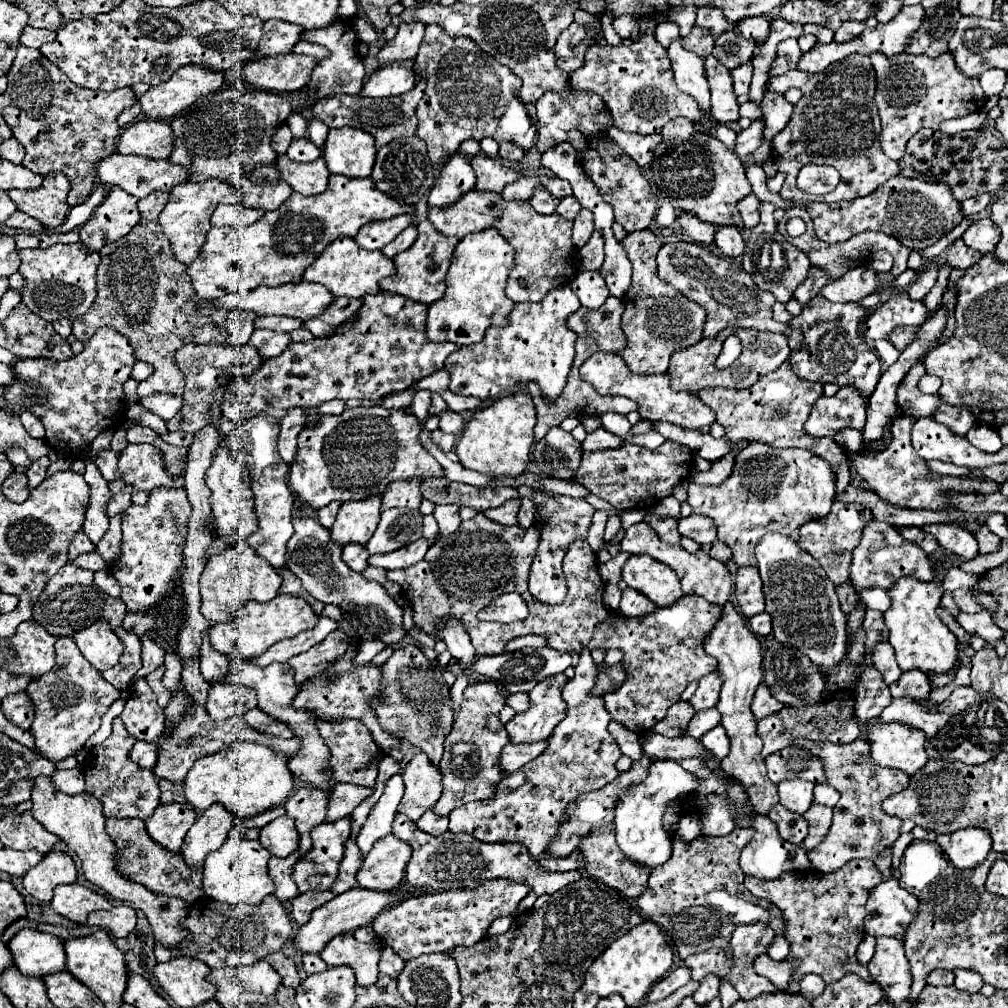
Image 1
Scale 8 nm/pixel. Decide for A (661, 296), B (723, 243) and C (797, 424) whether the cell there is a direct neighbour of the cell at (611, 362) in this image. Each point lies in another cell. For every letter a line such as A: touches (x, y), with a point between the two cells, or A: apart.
A: touches (635, 372)
B: apart
C: touches (706, 405)

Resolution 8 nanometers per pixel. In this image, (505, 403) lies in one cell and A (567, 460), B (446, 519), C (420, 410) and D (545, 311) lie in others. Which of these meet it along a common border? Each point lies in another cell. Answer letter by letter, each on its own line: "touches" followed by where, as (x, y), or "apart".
A: touches (532, 450)
B: apart
C: apart
D: touches (505, 395)

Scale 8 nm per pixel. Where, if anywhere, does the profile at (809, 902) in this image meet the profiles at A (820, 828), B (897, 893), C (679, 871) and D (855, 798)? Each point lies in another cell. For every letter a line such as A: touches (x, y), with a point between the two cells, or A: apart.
A: apart
B: touches (865, 906)
C: touches (769, 901)
D: touches (850, 861)

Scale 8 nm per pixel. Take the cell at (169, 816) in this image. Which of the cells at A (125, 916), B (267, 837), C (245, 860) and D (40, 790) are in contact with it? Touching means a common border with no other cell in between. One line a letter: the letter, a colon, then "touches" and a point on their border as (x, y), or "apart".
A: apart
B: apart
C: apart
D: apart

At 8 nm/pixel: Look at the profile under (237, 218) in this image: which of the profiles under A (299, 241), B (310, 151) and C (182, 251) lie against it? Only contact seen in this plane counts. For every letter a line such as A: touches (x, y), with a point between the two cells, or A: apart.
A: touches (236, 225)
B: apart
C: touches (221, 204)

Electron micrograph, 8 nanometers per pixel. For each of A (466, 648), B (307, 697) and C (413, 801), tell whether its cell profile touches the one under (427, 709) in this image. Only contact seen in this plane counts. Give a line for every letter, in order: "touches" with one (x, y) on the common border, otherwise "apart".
A: apart
B: touches (375, 710)
C: touches (428, 758)

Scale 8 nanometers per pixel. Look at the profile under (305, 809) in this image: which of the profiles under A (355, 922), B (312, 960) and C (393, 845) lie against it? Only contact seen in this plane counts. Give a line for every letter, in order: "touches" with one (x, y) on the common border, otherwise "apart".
A: apart
B: apart
C: apart

